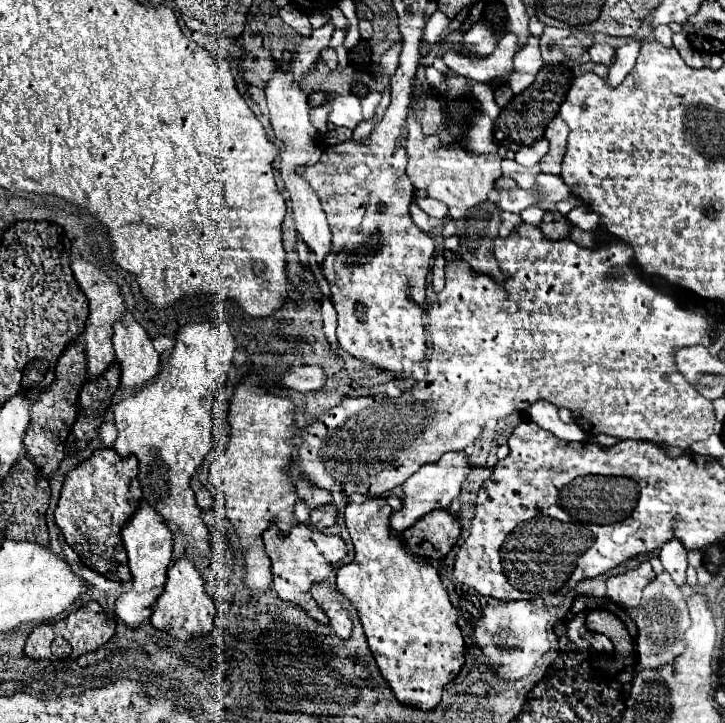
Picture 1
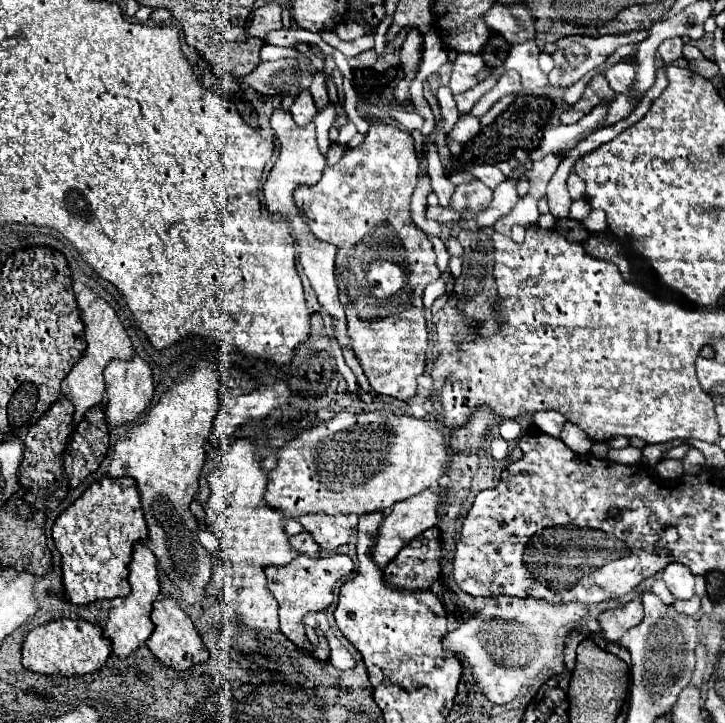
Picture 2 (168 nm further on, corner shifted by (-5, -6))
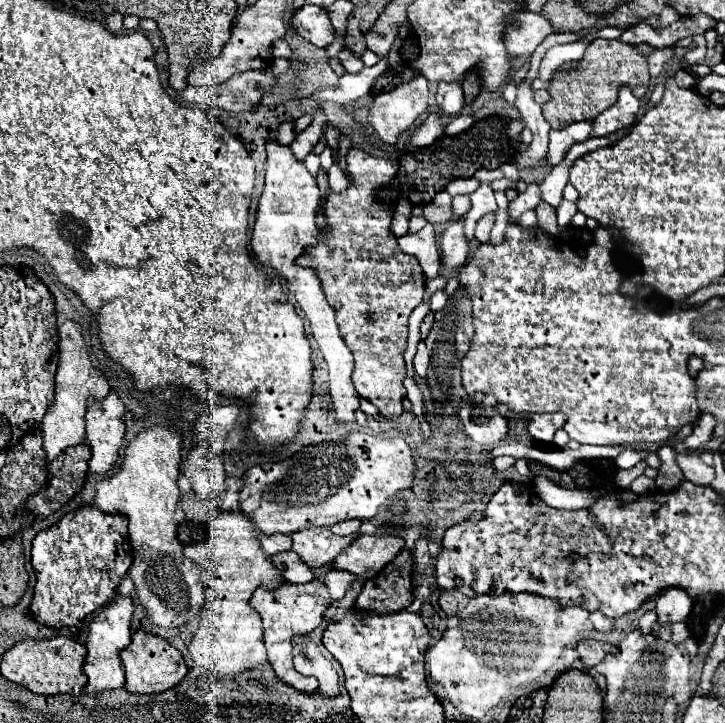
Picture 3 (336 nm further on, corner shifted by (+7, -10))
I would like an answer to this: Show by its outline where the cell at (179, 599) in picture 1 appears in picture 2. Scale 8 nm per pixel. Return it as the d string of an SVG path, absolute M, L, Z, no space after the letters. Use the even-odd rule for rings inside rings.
M164 597L164 599L156 601L150 619L154 623L154 631L152 631L150 639L146 641L146 647L150 649L150 653L156 657L156 661L160 665L170 667L174 671L186 671L192 665L208 661L208 649L204 647L194 623L190 621L190 617L180 609L180 605L174 599Z

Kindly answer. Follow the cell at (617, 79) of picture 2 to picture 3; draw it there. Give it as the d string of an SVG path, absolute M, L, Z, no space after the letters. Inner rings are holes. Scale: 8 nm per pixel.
M620 87L616 105L608 107L604 113L600 113L600 117L594 119L592 135L594 137L610 135L622 127L628 127L636 121L638 113L640 113L640 99L634 97L628 87Z

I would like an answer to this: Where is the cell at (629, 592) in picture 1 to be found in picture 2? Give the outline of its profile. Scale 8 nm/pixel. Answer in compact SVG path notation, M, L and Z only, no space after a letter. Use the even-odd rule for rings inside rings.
M634 599L632 603L628 605L622 605L622 607L616 607L612 611L606 611L598 617L598 623L600 623L600 631L602 631L602 637L608 641L608 643L618 643L620 637L636 627L640 621L642 621L642 599Z

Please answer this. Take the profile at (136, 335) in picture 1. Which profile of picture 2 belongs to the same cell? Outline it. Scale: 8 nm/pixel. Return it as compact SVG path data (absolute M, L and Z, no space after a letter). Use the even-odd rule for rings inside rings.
M134 357L132 361L112 361L104 369L104 383L106 383L106 421L108 425L120 427L124 423L132 423L140 417L140 413L148 407L154 385L152 385L152 371L146 361Z

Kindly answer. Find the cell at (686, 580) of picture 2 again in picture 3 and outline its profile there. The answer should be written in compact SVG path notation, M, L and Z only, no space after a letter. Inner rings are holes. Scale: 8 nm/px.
M666 589L664 593L656 595L656 613L660 623L676 623L680 619L686 619L692 609L692 599L684 589Z

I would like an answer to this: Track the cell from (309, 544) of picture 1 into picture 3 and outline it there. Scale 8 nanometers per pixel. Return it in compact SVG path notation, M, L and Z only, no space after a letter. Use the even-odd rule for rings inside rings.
M330 569L322 579L316 579L312 583L288 583L282 581L276 589L266 589L266 585L260 585L260 589L256 589L256 593L252 595L250 603L254 607L254 611L260 613L262 623L264 623L264 643L268 649L268 661L274 667L276 675L296 687L298 691L306 691L312 693L318 689L316 685L316 677L304 677L300 675L294 665L292 665L292 653L290 653L290 639L296 633L308 633L314 627L318 627L324 619L324 611L326 607L336 601L342 599L346 589L350 587L354 575L350 575L348 571L342 569Z

